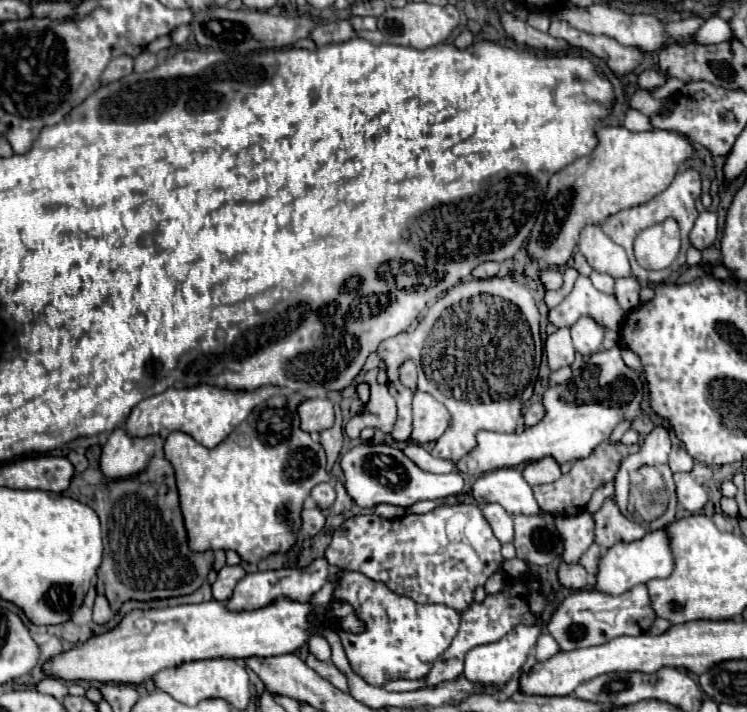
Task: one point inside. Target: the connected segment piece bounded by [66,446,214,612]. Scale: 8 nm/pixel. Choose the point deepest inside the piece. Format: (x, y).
(146, 555)

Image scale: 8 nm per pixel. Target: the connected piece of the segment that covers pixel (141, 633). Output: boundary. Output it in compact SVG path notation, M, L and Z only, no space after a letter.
M280 598L274 604L248 612L232 612L224 602L204 602L204 604L186 604L186 606L170 606L162 610L132 610L128 612L112 630L92 636L86 642L64 650L42 664L42 672L46 676L54 676L60 680L88 680L88 682L120 682L120 684L140 684L146 678L152 678L156 672L164 668L172 668L192 660L212 660L212 658L270 658L280 654L290 654L308 642L310 624L306 616L310 614L310 604L292 602L288 598Z

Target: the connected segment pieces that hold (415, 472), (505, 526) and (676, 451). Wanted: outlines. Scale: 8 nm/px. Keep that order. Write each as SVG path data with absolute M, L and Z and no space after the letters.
M364 442L354 446L342 456L340 466L344 472L346 492L360 508L374 508L376 504L394 504L408 508L418 500L442 500L446 496L460 494L464 486L460 472L448 472L448 474L424 472L402 450L384 442L382 444Z
M484 504L480 510L482 510L486 522L492 526L492 532L496 534L496 538L498 538L502 544L514 540L512 516L510 516L500 504Z
M678 444L672 446L670 450L670 470L672 472L684 472L684 470L690 470L692 468L692 456Z

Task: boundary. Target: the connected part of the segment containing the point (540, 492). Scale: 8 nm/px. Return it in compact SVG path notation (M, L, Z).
M600 444L588 458L582 460L574 460L572 462L572 470L568 474L562 474L560 480L552 482L552 484L540 484L534 486L534 498L540 506L542 512L548 512L552 516L576 516L584 510L584 506L588 504L592 492L602 484L602 482L610 482L614 478L614 474L620 468L620 460L638 452L640 446L632 444L632 446L624 446L624 444Z

